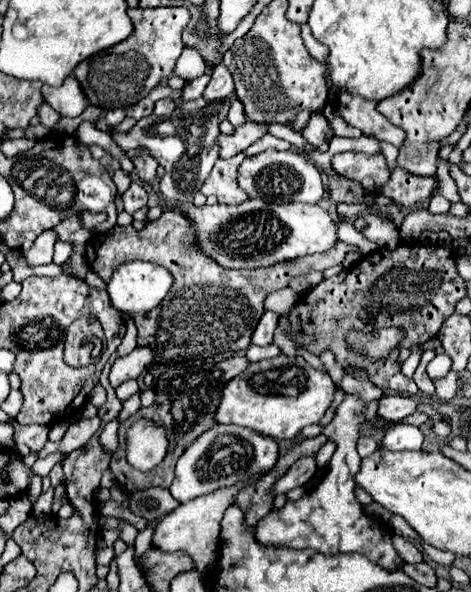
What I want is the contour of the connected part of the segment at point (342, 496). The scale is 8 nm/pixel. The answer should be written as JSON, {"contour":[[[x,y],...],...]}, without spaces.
{"contour":[[[347,394],[341,406],[337,408],[331,424],[325,426],[323,434],[329,436],[337,444],[337,452],[331,458],[329,472],[323,482],[305,498],[287,500],[283,508],[271,510],[257,524],[257,540],[261,544],[281,544],[289,548],[313,548],[321,554],[345,554],[359,552],[367,556],[373,564],[379,564],[387,570],[397,570],[403,566],[403,560],[397,556],[391,534],[385,530],[381,522],[373,522],[365,516],[361,504],[355,498],[355,474],[359,472],[361,458],[357,454],[355,442],[359,438],[359,428],[365,422],[363,418],[363,402],[357,396]]]}

